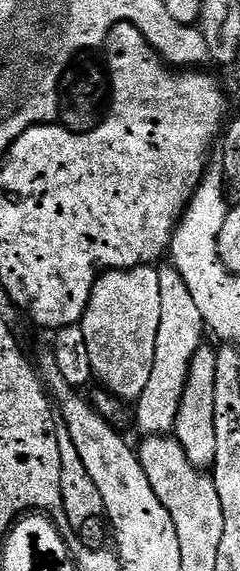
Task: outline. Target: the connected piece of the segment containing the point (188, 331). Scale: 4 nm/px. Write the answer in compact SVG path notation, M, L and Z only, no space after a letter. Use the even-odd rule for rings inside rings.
M172 267L157 269L159 275L159 300L163 308L159 314L159 336L155 339L155 367L151 367L151 379L143 387L143 395L135 402L137 408L137 429L146 438L169 435L176 427L180 400L188 383L188 371L196 353L203 349L201 340L207 337L207 328L191 292L183 277Z

